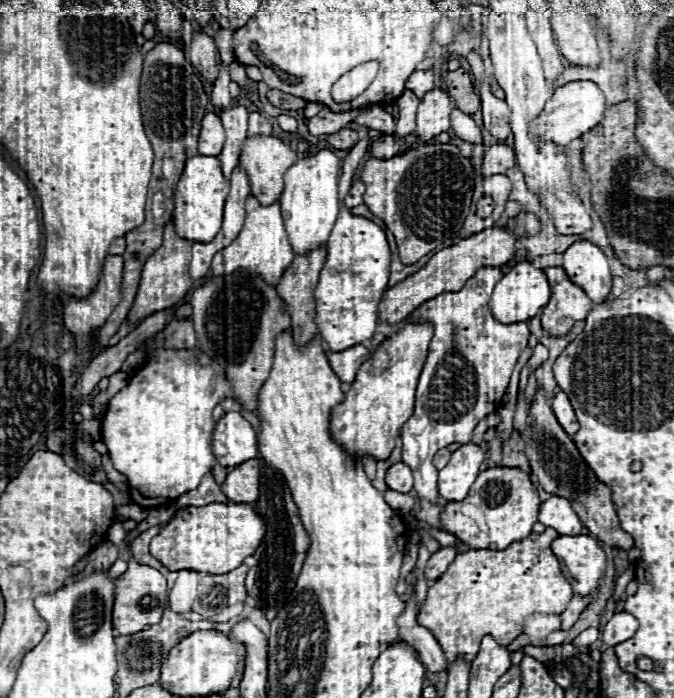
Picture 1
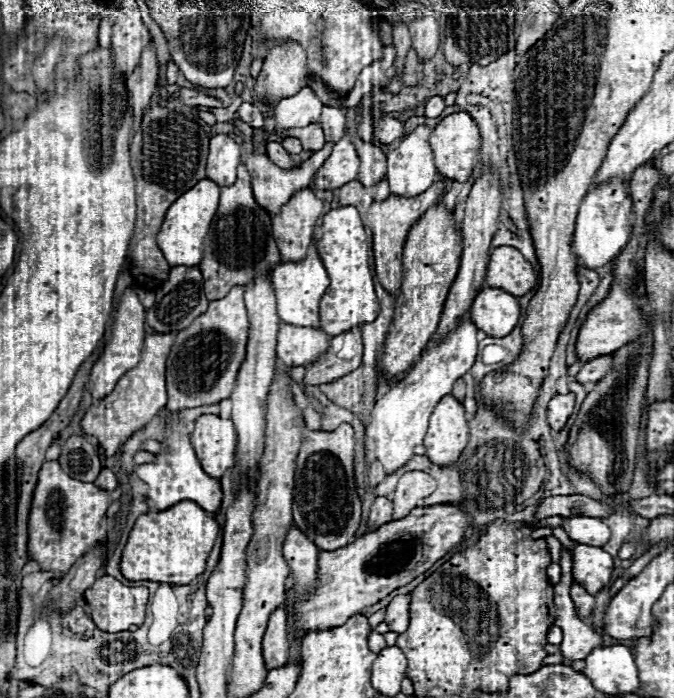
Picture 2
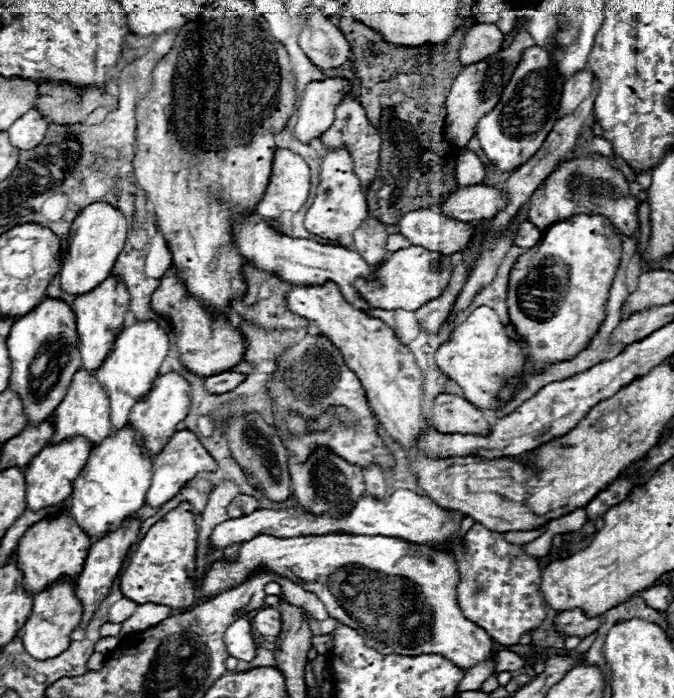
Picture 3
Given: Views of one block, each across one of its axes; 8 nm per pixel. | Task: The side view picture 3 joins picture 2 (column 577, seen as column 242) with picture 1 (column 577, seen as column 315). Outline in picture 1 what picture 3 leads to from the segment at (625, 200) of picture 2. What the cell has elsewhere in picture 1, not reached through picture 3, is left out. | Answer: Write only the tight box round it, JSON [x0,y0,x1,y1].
[562,240,612,302]

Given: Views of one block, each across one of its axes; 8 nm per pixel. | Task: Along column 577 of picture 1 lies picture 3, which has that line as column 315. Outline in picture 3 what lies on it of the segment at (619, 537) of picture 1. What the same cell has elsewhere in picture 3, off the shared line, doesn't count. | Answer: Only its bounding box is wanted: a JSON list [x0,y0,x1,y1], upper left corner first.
[288,448,364,514]

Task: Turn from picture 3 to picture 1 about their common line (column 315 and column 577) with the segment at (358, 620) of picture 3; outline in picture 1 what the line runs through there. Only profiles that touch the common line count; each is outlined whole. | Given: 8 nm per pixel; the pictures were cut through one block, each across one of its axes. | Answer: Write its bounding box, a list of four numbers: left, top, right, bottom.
[552,536,606,596]

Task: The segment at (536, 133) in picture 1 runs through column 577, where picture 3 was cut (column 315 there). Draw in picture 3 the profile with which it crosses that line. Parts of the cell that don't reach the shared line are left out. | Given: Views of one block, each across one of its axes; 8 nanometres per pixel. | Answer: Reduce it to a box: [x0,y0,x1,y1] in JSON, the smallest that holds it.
[294,78,350,144]

